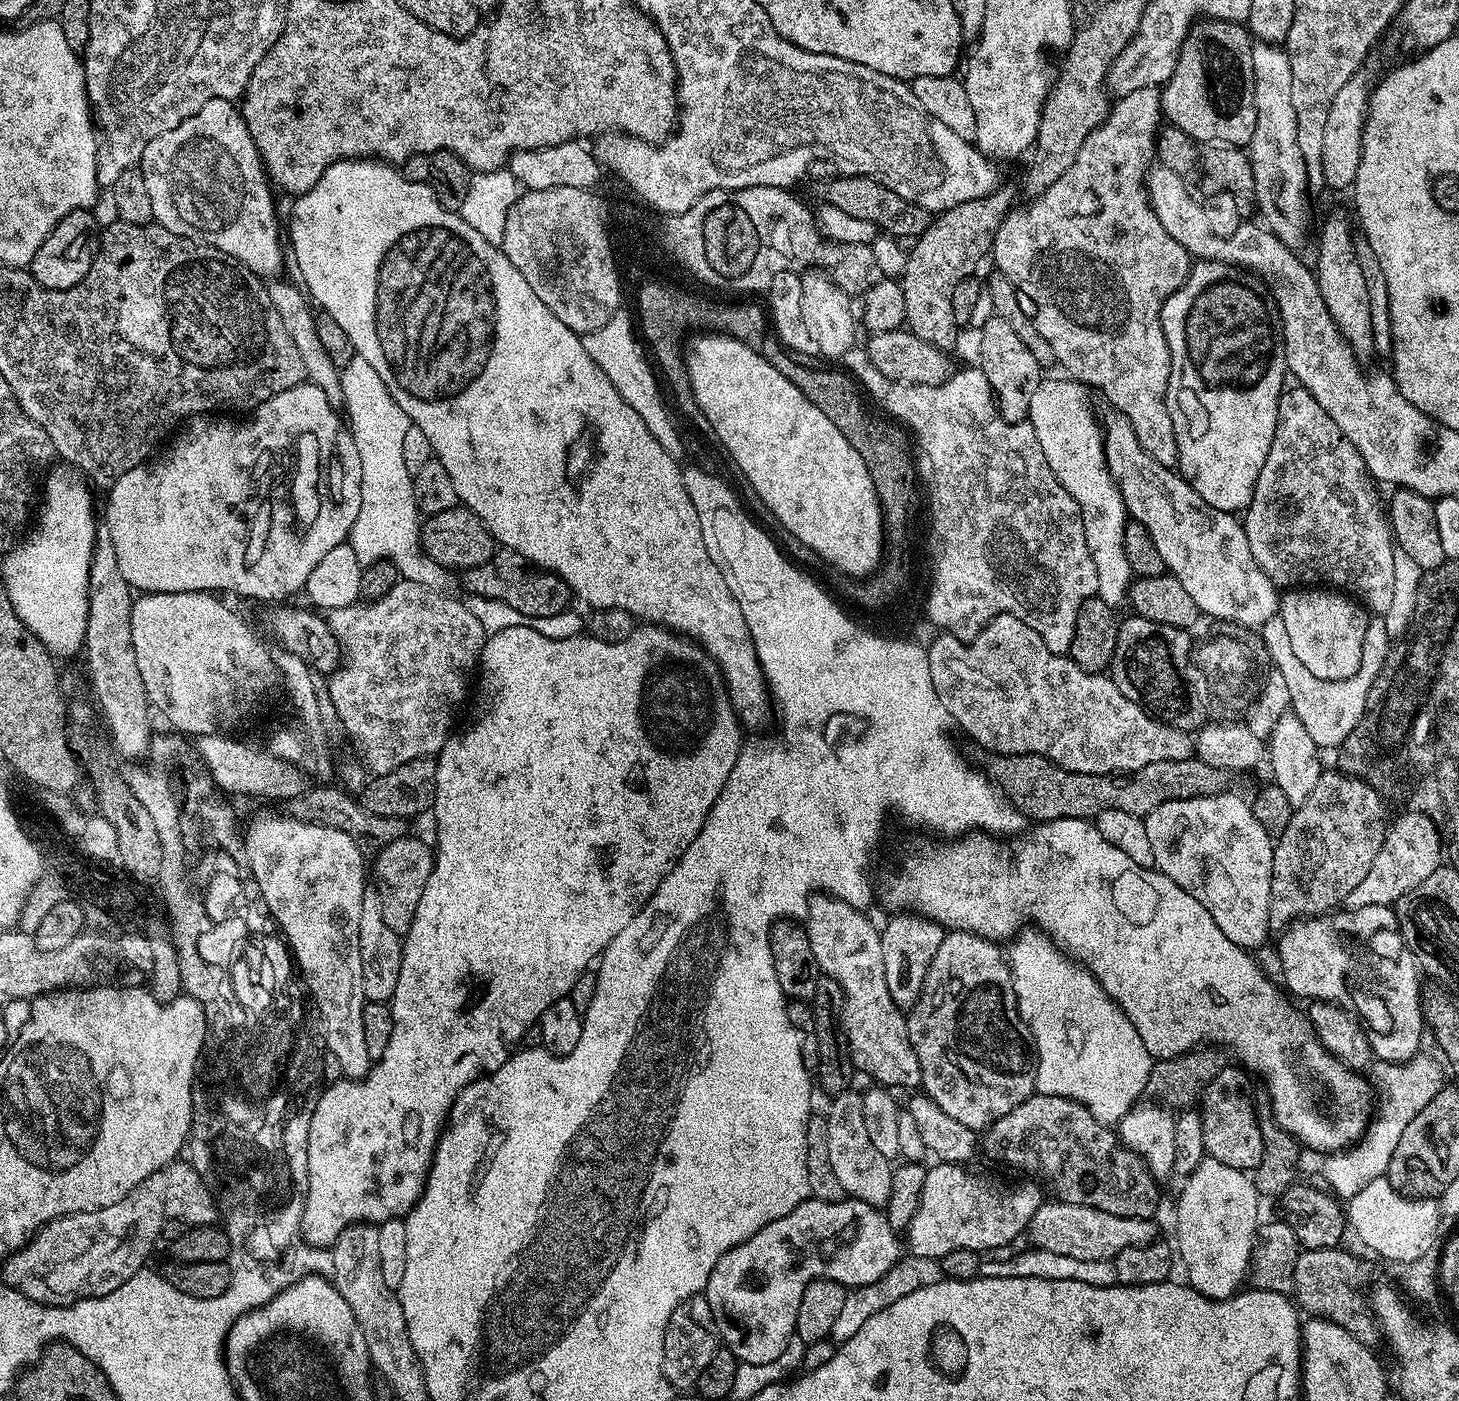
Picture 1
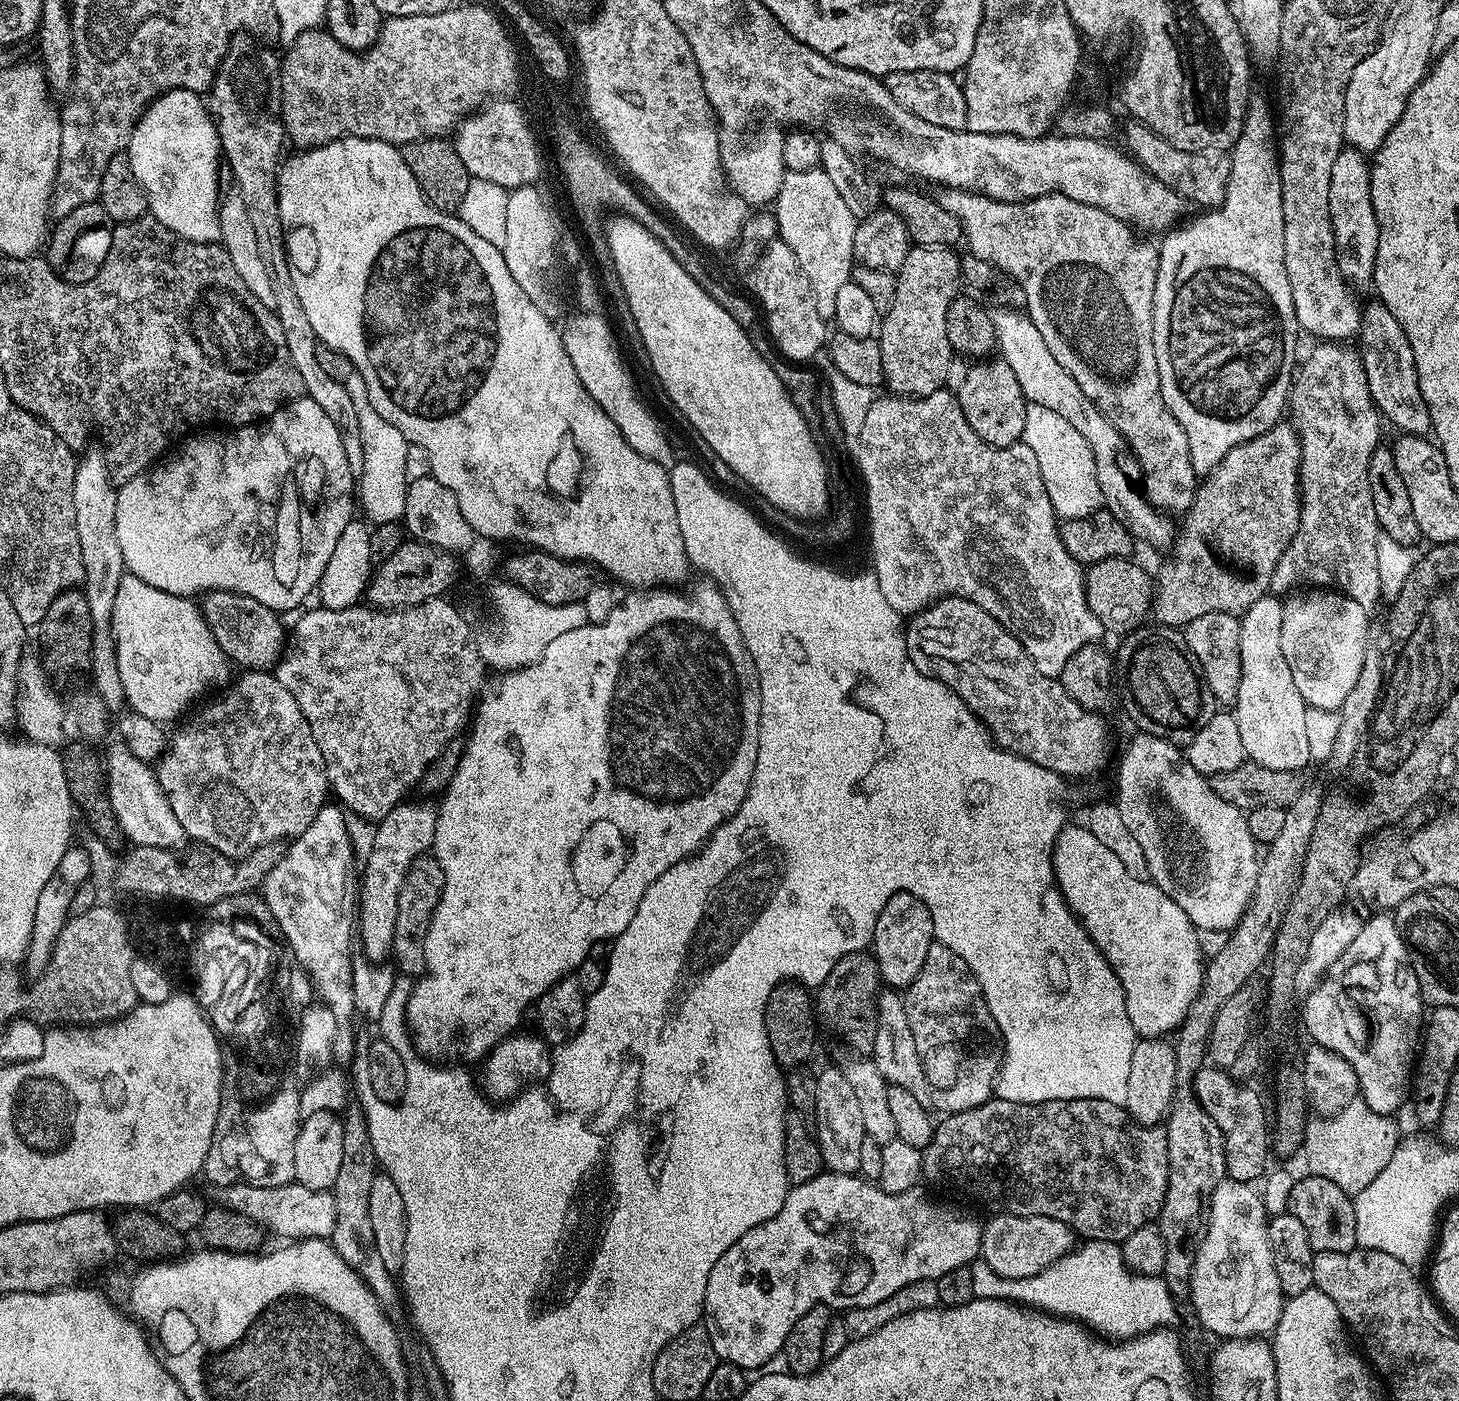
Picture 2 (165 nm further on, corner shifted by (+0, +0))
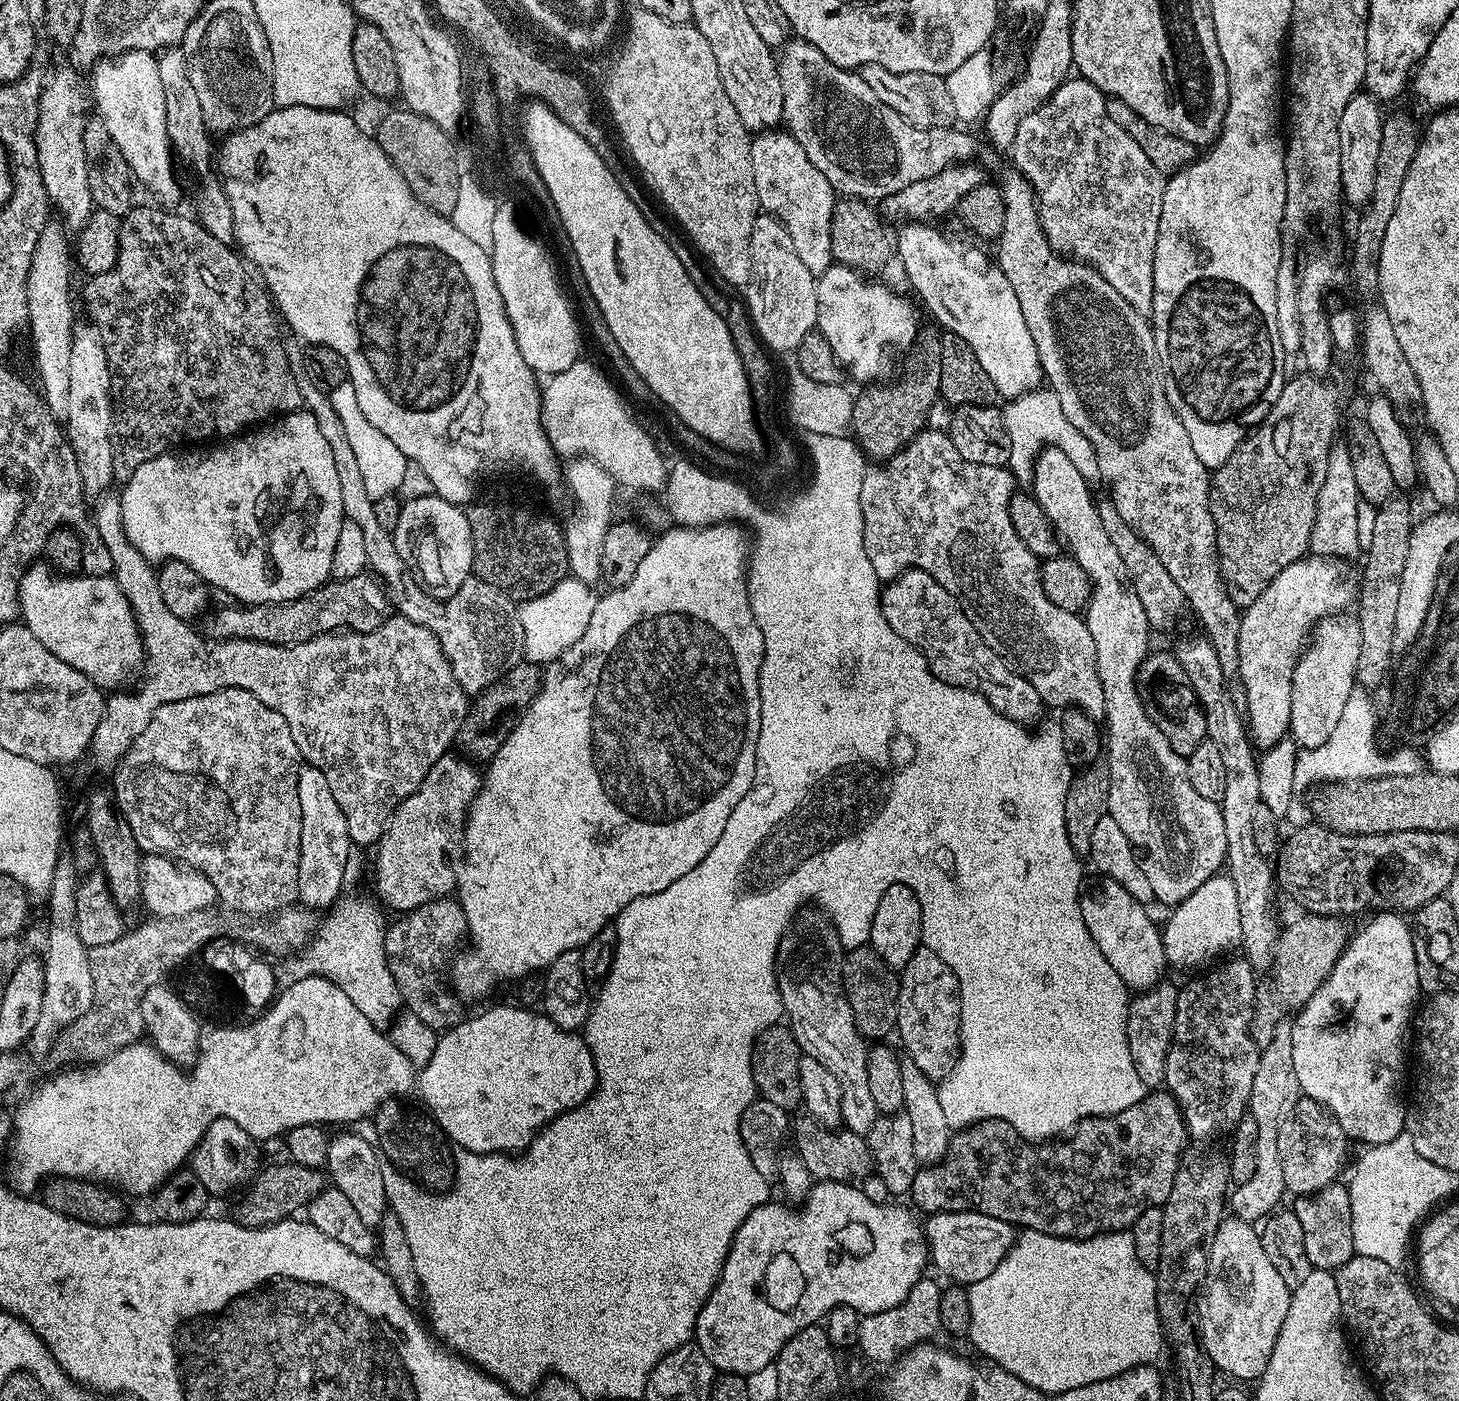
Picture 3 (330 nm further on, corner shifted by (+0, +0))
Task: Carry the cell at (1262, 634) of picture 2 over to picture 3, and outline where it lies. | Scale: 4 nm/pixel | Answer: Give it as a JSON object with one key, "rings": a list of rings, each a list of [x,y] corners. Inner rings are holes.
{"rings":[[[1309,555],[1295,560],[1280,572],[1272,576],[1270,586],[1258,594],[1258,598],[1249,608],[1243,609],[1240,617],[1238,634],[1238,658],[1241,680],[1246,705],[1246,722],[1250,727],[1250,738],[1260,750],[1273,748],[1279,740],[1289,735],[1291,726],[1291,680],[1301,653],[1309,643],[1315,626],[1325,617],[1343,613],[1343,608],[1350,609],[1354,604],[1354,584],[1344,577],[1341,561],[1331,556]]]}

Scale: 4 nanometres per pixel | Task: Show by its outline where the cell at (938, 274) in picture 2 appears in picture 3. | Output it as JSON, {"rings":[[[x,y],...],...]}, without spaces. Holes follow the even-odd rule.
{"rings":[[[925,327],[921,331],[907,357],[908,369],[897,384],[865,387],[868,389],[853,399],[851,431],[860,451],[865,457],[872,459],[873,456],[873,461],[889,460],[895,452],[901,452],[919,432],[925,431],[931,407],[938,401],[940,394],[940,336],[937,329],[932,328]]]}

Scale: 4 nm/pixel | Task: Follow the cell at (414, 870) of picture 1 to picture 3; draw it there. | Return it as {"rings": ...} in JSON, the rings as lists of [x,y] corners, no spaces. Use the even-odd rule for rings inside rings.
{"rings":[[[445,898],[442,900],[426,901],[418,906],[413,912],[405,912],[396,921],[392,920],[387,925],[385,934],[385,954],[388,959],[390,973],[397,982],[400,990],[403,1007],[418,1016],[426,1026],[437,1032],[448,1031],[463,1019],[462,1000],[452,988],[448,977],[448,965],[451,956],[455,953],[454,948],[465,939],[468,933],[466,914],[460,905],[459,899]]]}

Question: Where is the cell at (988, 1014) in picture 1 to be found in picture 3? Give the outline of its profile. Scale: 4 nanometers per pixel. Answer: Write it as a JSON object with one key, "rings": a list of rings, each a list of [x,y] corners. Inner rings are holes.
{"rings":[[[926,947],[916,949],[914,958],[906,962],[899,973],[900,993],[898,994],[898,1018],[895,1031],[900,1032],[900,1040],[904,1043],[907,1059],[922,1070],[933,1082],[945,1080],[954,1070],[956,1060],[960,1057],[960,987],[958,978],[954,978],[954,970],[934,954],[934,950]]]}

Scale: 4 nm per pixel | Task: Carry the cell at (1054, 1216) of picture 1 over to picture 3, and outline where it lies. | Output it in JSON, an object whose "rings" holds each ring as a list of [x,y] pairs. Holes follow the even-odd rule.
{"rings":[[[933,1212],[927,1217],[923,1225],[924,1235],[928,1241],[931,1267],[936,1267],[944,1276],[949,1276],[949,1281],[960,1286],[971,1286],[974,1282],[982,1282],[994,1270],[998,1270],[998,1262],[1006,1258],[1008,1251],[1016,1242],[1017,1233],[1013,1225],[1002,1222],[998,1218],[990,1218],[986,1214],[977,1212]]]}

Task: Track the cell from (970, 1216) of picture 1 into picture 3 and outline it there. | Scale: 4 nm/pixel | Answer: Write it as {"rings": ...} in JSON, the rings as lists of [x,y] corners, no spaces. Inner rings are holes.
{"rings":[[[822,1180],[813,1183],[812,1189],[804,1197],[799,1205],[800,1212],[795,1212],[787,1203],[775,1204],[769,1202],[758,1206],[742,1222],[742,1226],[737,1230],[732,1244],[728,1248],[728,1257],[724,1263],[724,1269],[720,1272],[720,1279],[716,1282],[716,1288],[709,1294],[707,1302],[700,1308],[700,1313],[696,1319],[696,1330],[694,1333],[695,1343],[710,1358],[710,1362],[716,1367],[717,1372],[733,1372],[742,1377],[748,1377],[752,1372],[762,1370],[763,1367],[771,1365],[776,1359],[776,1355],[798,1334],[798,1330],[810,1327],[811,1324],[820,1324],[827,1317],[830,1310],[838,1306],[850,1306],[854,1311],[861,1314],[870,1312],[881,1312],[890,1310],[898,1306],[910,1294],[910,1290],[925,1275],[924,1264],[929,1263],[930,1253],[928,1251],[928,1241],[924,1235],[921,1221],[916,1221],[912,1217],[913,1209],[899,1208],[896,1202],[879,1204],[866,1198],[866,1194],[860,1186],[852,1182],[826,1181]]]}

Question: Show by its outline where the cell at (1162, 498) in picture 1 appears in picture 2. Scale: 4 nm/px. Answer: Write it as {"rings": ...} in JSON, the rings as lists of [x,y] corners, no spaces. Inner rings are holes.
{"rings":[[[1020,310],[1004,311],[1008,312],[1000,312],[991,317],[992,329],[996,332],[995,347],[998,352],[1000,348],[999,355],[1008,363],[1010,370],[1014,370],[1025,400],[1029,404],[1046,406],[1046,410],[1054,410],[1054,414],[1062,414],[1062,418],[1066,418],[1066,422],[1070,422],[1070,426],[1074,426],[1074,430],[1086,438],[1094,454],[1098,482],[1104,495],[1103,507],[1123,521],[1137,541],[1145,540],[1156,548],[1171,549],[1174,544],[1174,524],[1172,528],[1168,521],[1171,519],[1165,518],[1144,499],[1144,493],[1137,484],[1142,476],[1140,465],[1131,455],[1120,456],[1116,449],[1122,444],[1120,433],[1096,409],[1094,402],[1090,402],[1090,398],[1082,392],[1082,386],[1078,386],[1078,382],[1074,382],[1074,378],[1070,378],[1070,374],[1058,366],[1058,358],[1050,354],[1050,346],[1046,346],[1042,334],[1038,334],[1038,326],[1034,326],[1031,318]],[[1132,480],[1136,480],[1136,484]]]}

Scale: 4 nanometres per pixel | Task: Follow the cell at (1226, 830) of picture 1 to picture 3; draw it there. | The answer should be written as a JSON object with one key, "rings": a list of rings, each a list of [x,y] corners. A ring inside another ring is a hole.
{"rings":[[[1045,447],[1035,457],[1036,469],[1032,472],[1031,495],[1038,506],[1048,516],[1048,523],[1053,532],[1062,541],[1073,560],[1092,579],[1092,597],[1088,599],[1088,607],[1083,613],[1084,625],[1090,630],[1090,638],[1094,638],[1096,647],[1096,665],[1102,682],[1104,695],[1104,717],[1106,719],[1106,767],[1110,774],[1110,798],[1108,799],[1108,815],[1118,822],[1122,834],[1136,850],[1140,865],[1146,874],[1146,882],[1154,890],[1159,903],[1175,906],[1181,904],[1202,882],[1217,875],[1225,867],[1226,858],[1226,822],[1222,822],[1222,810],[1219,803],[1202,798],[1191,786],[1188,774],[1188,762],[1180,756],[1170,742],[1166,742],[1166,734],[1150,722],[1150,714],[1142,706],[1140,691],[1136,685],[1136,677],[1140,674],[1140,664],[1150,655],[1148,648],[1148,631],[1150,625],[1146,618],[1146,610],[1142,610],[1142,602],[1138,602],[1138,594],[1130,582],[1130,574],[1126,574],[1126,566],[1114,542],[1110,542],[1110,534],[1106,534],[1106,526],[1102,526],[1102,518],[1097,501],[1092,501],[1089,481],[1078,474],[1074,462],[1062,454],[1062,450]]]}

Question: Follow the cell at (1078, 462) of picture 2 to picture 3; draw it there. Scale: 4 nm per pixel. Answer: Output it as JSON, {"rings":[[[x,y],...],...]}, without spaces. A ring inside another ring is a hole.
{"rings":[[[1041,386],[1034,392],[1027,392],[1025,396],[1017,396],[1007,401],[1008,405],[1003,405],[1004,425],[1010,438],[1010,458],[1008,464],[1011,471],[1020,474],[1024,468],[1024,463],[1031,461],[1045,446],[1062,450],[1070,462],[1074,462],[1078,474],[1089,482],[1101,479],[1100,467],[1096,461],[1094,450],[1090,446],[1088,439],[1070,423],[1070,418],[1066,418],[1062,410],[1062,402],[1058,402],[1058,394],[1054,394],[1051,388]]]}

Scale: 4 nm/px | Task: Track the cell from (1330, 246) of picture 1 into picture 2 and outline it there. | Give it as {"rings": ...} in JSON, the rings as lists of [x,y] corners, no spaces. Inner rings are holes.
{"rings":[[[1347,146],[1340,149],[1338,159],[1334,161],[1334,174],[1330,174],[1330,226],[1334,230],[1336,261],[1340,273],[1353,289],[1360,290],[1363,284],[1372,284],[1372,275],[1378,254],[1378,218],[1374,214],[1374,198],[1370,196],[1372,165],[1369,157],[1357,148]]]}

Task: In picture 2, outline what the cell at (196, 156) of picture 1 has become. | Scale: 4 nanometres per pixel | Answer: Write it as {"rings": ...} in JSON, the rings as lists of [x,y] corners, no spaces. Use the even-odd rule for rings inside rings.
{"rings":[[[175,88],[152,101],[134,126],[126,151],[130,158],[130,170],[134,170],[134,178],[138,178],[142,186],[148,199],[148,212],[155,220],[162,222],[166,230],[170,230],[183,240],[203,244],[215,244],[219,241],[218,193],[221,191],[222,151],[219,130],[201,93]]]}

